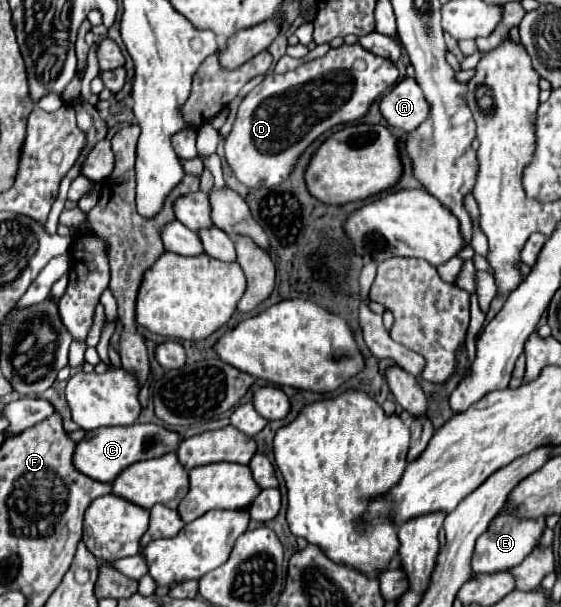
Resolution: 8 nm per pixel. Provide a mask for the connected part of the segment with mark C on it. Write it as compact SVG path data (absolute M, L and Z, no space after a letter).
M129 424L129 426L107 426L101 430L91 430L87 436L77 444L73 464L77 470L87 474L99 482L113 482L125 468L135 462L161 458L169 452L175 452L181 444L181 434L167 430L159 424Z

